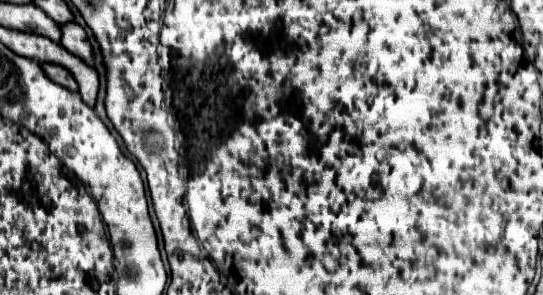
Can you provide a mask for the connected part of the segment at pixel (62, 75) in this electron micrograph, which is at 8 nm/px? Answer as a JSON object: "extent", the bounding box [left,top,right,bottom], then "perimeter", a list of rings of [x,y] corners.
{"extent":[41,64,77,92],"perimeter":[[[41,64],[45,74],[55,82],[55,84],[61,84],[63,88],[71,90],[71,92],[77,92],[77,82],[73,80],[73,76],[63,68],[63,66],[57,66],[57,64]]]}

